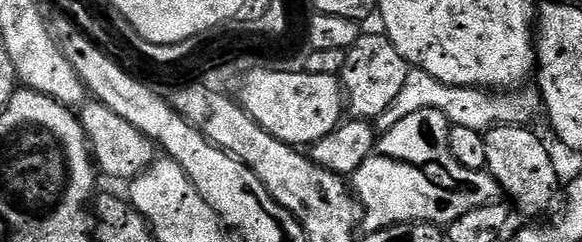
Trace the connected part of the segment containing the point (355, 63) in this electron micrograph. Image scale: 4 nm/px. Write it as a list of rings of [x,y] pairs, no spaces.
[[[360,33],[357,44],[347,51],[345,68],[341,75],[345,106],[350,117],[355,120],[374,120],[381,116],[397,100],[401,88],[405,84],[405,76],[409,76],[412,67],[407,65],[405,56],[393,48],[386,33]]]

